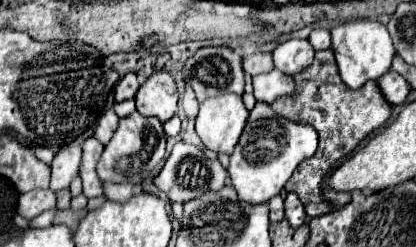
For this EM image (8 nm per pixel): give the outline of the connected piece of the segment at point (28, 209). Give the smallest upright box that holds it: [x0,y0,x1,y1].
[16,188,56,219]

